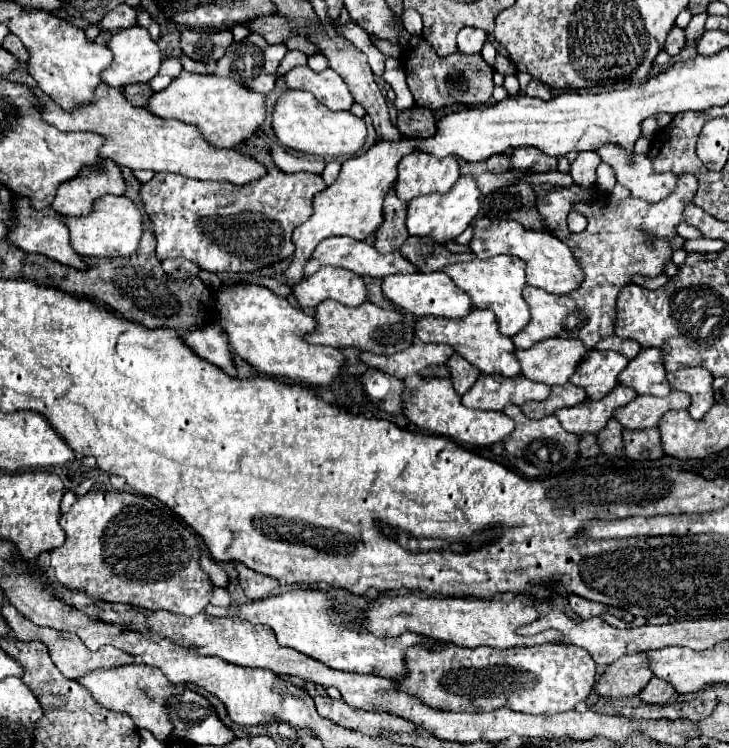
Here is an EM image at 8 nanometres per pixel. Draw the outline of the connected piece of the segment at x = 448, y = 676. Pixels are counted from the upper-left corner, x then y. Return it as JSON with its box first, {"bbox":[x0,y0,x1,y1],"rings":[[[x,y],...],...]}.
{"bbox":[400,644,596,714],"rings":[[[540,644],[528,648],[508,648],[496,650],[490,646],[480,648],[460,648],[448,646],[446,650],[422,650],[414,646],[410,654],[406,654],[406,666],[410,676],[400,680],[402,690],[410,690],[410,694],[418,694],[428,706],[448,708],[458,712],[480,712],[480,710],[496,710],[510,708],[526,714],[558,714],[566,710],[574,710],[580,702],[584,702],[596,680],[596,664],[590,654],[572,644]]]}

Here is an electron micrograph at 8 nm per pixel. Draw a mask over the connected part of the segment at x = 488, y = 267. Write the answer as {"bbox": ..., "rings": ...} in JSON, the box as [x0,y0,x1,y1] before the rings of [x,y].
{"bbox":[442,256,530,336],"rings":[[[494,256],[488,260],[470,260],[470,262],[458,262],[442,268],[452,282],[470,298],[472,308],[488,308],[496,314],[498,332],[502,336],[514,336],[518,334],[530,318],[530,308],[522,300],[522,288],[526,286],[526,266],[522,266],[520,258],[514,256]]]}

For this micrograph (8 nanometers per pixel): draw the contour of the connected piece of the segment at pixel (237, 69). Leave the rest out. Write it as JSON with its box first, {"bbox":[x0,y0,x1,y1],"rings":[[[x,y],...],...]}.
{"bbox":[214,34,286,94],"rings":[[[250,34],[248,38],[240,40],[240,42],[234,42],[226,54],[216,62],[216,70],[214,74],[216,76],[224,76],[224,78],[232,78],[234,82],[238,82],[240,86],[244,86],[246,90],[252,90],[252,92],[260,92],[260,94],[266,94],[274,88],[276,84],[276,68],[278,64],[282,62],[286,54],[286,46],[284,44],[266,44],[266,40],[258,34]]]}

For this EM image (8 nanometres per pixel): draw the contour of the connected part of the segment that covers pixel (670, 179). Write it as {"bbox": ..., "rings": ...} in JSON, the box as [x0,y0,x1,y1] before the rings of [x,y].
{"bbox":[598,146,676,204],"rings":[[[602,146],[598,156],[612,166],[616,180],[626,186],[634,198],[656,204],[674,192],[676,176],[672,172],[654,172],[652,162],[642,154],[626,154],[620,146]]]}

